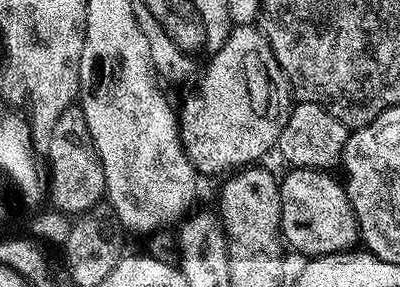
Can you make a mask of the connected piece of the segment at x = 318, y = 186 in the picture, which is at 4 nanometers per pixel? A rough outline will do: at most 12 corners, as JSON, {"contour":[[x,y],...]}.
{"contour":[[320,168],[279,180],[281,236],[305,258],[350,251],[345,184]]}

